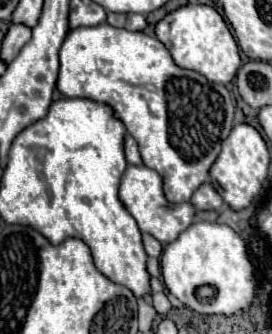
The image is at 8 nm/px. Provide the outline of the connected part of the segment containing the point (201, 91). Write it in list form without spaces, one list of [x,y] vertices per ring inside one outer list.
[[[110,24],[68,32],[60,50],[58,90],[68,98],[90,98],[110,104],[116,116],[126,124],[128,134],[136,138],[144,166],[162,176],[164,194],[170,202],[190,200],[194,190],[210,180],[210,166],[218,158],[220,144],[234,124],[234,104],[224,84],[208,82],[202,74],[176,66],[158,38],[146,36],[144,32],[114,28]]]

